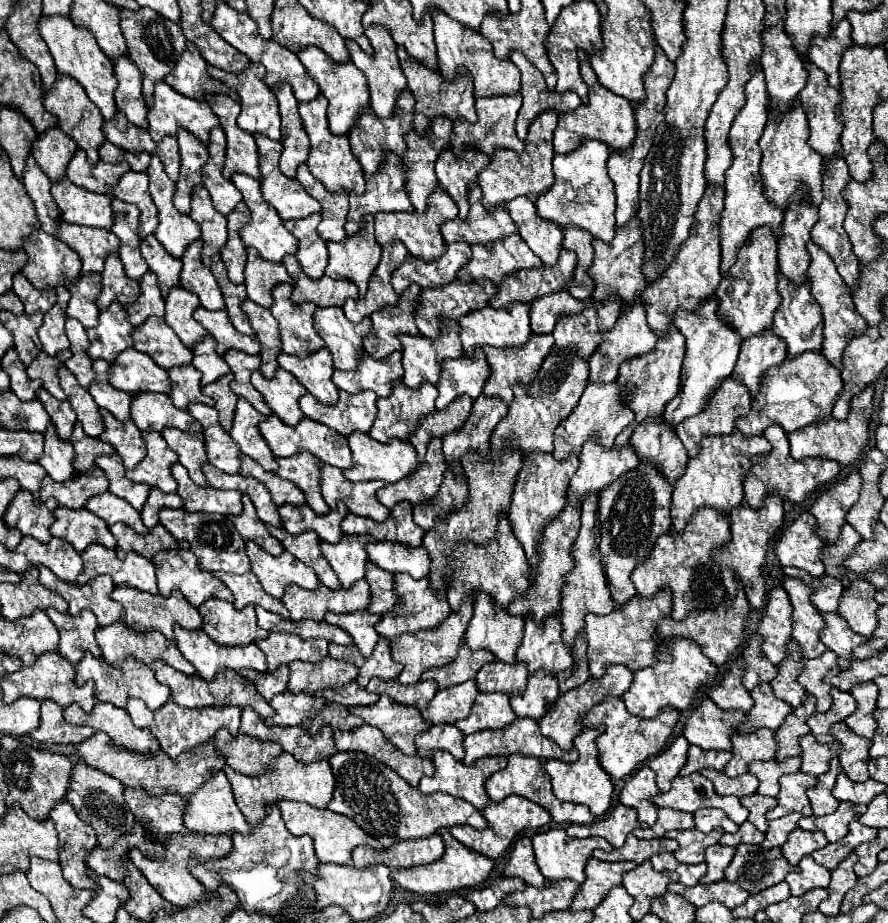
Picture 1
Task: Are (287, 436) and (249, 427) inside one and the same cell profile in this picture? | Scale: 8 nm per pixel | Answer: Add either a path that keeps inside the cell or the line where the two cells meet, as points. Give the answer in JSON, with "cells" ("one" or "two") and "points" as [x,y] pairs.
{"cells":"two","points":[[266,417],[262,423],[259,423],[259,431],[269,444],[276,458]]}

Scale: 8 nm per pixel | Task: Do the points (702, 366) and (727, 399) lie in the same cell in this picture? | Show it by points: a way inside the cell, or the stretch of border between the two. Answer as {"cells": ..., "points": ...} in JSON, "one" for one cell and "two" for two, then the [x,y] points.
{"cells":"two","points":[[679,426],[679,423],[695,415],[702,414],[710,406],[711,399],[714,399],[716,394],[718,394],[722,384],[728,378],[731,378]]}

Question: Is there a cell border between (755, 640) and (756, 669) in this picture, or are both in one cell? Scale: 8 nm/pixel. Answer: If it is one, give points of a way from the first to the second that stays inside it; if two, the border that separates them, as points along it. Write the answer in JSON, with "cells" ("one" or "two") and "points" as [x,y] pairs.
{"cells":"one","points":[[753,655]]}

